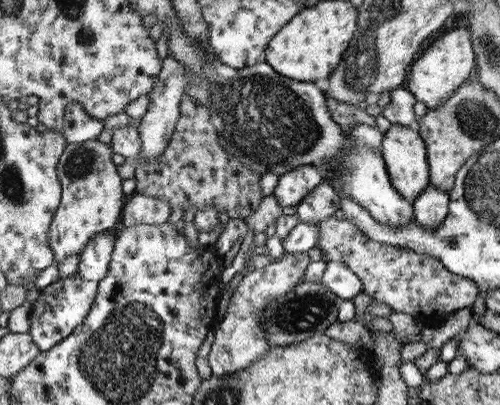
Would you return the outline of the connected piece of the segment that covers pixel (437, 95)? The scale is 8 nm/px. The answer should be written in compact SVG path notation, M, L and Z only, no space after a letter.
M456 27L444 36L438 37L425 49L424 54L412 67L406 88L418 102L423 102L429 109L438 108L467 82L475 64L475 49L470 29Z

